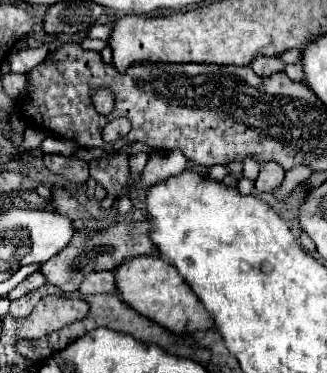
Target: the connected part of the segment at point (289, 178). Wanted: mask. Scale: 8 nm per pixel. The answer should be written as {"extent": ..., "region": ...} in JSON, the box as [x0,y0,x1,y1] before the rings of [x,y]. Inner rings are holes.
{"extent":[274,166,310,198],"region":[[[294,166],[290,172],[286,172],[286,178],[282,182],[282,186],[274,192],[278,198],[286,198],[294,186],[302,184],[304,178],[310,178],[310,168],[308,166]]]}

